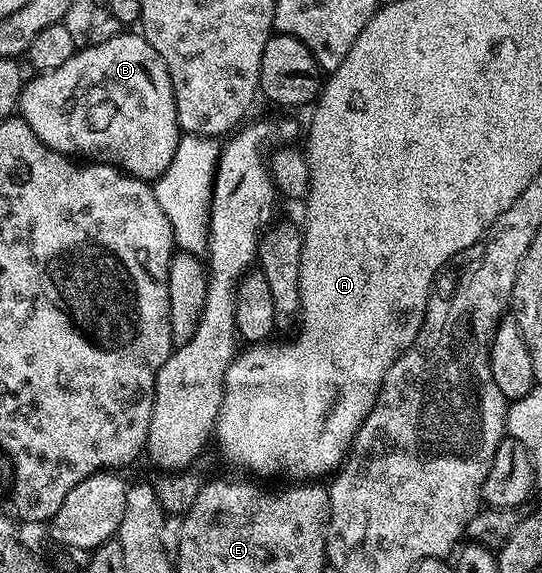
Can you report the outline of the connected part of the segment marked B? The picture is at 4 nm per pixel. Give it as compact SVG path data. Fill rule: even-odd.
M131 30L120 32L123 32L120 36L111 36L108 40L101 41L100 44L95 42L90 46L80 47L71 55L69 62L65 62L62 66L57 66L57 70L32 75L32 80L30 77L24 83L23 94L19 97L19 108L21 109L22 119L26 120L33 130L33 134L37 134L37 138L41 138L41 142L45 142L45 146L49 146L54 152L62 152L68 158L82 158L87 162L110 164L129 176L138 176L140 180L155 182L173 162L174 152L178 148L181 137L181 129L177 122L175 99L173 98L173 86L171 85L165 62L157 54L157 50L153 50L153 46L149 46L147 39L141 34L135 33L134 36L131 33L134 31Z

